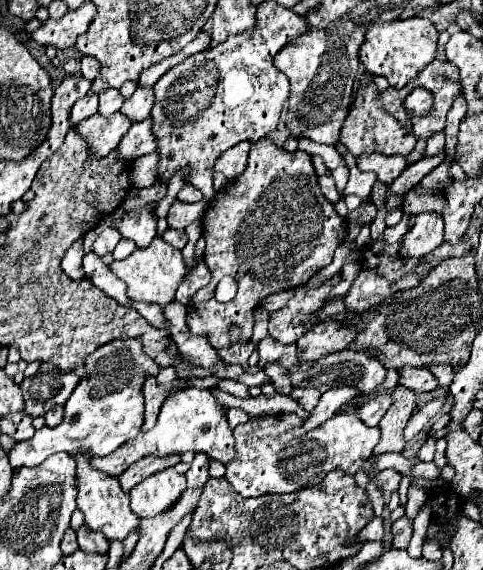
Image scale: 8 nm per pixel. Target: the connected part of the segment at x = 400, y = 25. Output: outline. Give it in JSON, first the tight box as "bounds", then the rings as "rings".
{"bounds":[360,18,438,88],"rings":[[[426,18],[378,22],[372,24],[366,32],[366,40],[360,46],[360,62],[368,72],[384,76],[392,88],[402,88],[406,86],[408,80],[416,78],[420,68],[424,68],[434,60],[436,42],[438,42],[438,32],[434,24]]]}

